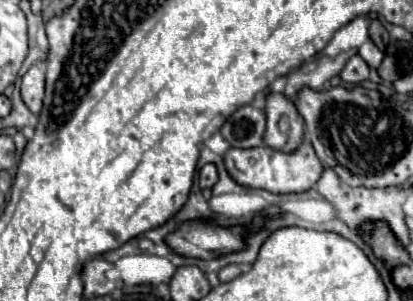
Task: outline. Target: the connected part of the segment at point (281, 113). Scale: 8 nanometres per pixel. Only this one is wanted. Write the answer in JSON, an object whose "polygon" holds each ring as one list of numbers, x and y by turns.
{"polygon":[[283,93,267,95,265,115,267,115,265,145,283,153,291,153,293,149,297,149,297,145,301,145,305,127,303,117]]}

